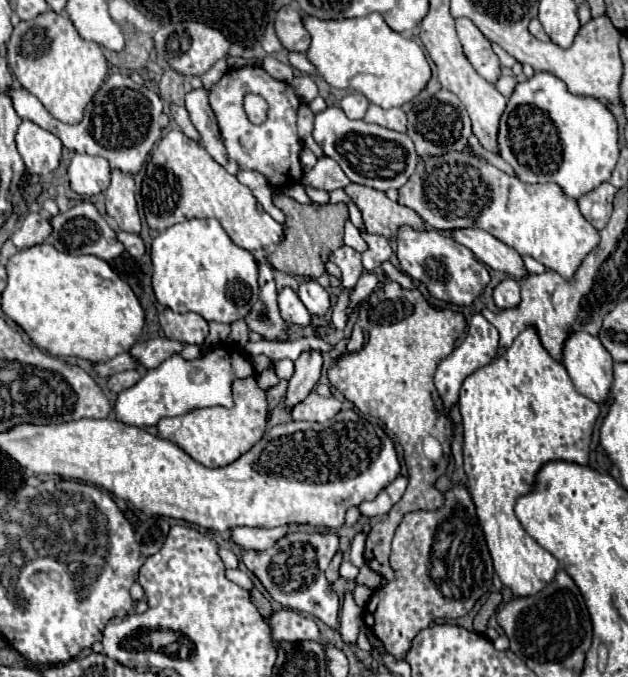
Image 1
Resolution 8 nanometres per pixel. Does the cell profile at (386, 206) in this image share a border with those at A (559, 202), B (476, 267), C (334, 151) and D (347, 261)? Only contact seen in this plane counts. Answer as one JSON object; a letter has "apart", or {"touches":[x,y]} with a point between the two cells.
{"A":{"touches":[413,210]},"B":{"touches":[409,226]},"C":{"touches":[368,186]},"D":"apart"}

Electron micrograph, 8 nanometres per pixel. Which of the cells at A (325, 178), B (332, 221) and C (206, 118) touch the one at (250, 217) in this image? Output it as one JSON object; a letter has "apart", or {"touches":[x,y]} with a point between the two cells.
{"A":"apart","B":{"touches":[276,244]},"C":{"touches":[215,160]}}

